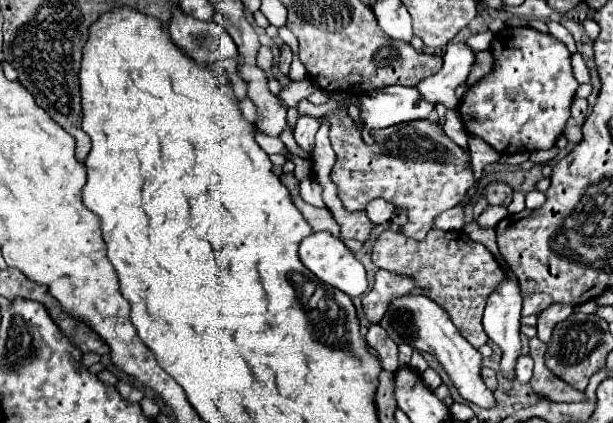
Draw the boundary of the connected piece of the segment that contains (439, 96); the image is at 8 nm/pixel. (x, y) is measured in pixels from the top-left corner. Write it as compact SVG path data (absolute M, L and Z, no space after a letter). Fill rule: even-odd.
M451 43L447 45L443 55L443 67L439 73L421 79L415 89L419 95L431 103L431 105L445 105L447 109L455 109L459 105L459 99L455 95L455 89L465 83L469 69L473 65L475 53L465 43ZM449 49L449 53L447 53Z

